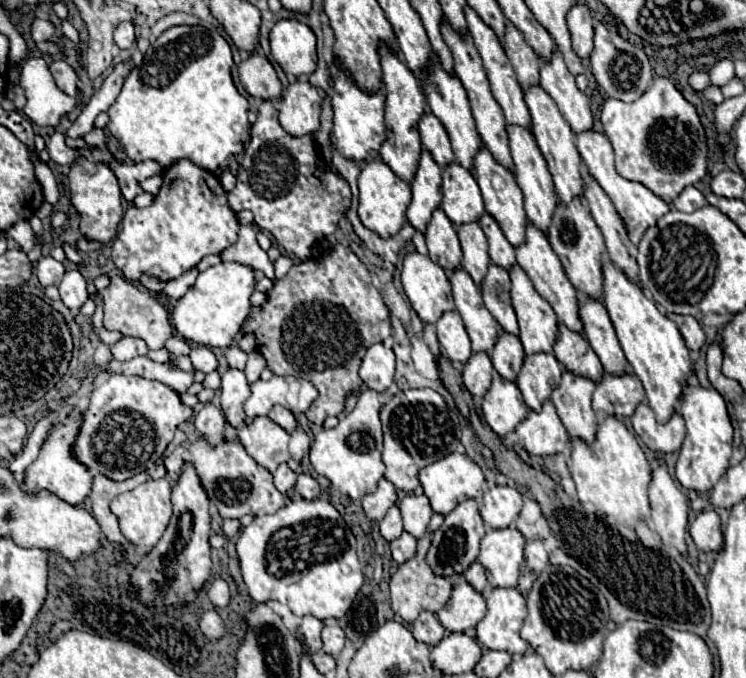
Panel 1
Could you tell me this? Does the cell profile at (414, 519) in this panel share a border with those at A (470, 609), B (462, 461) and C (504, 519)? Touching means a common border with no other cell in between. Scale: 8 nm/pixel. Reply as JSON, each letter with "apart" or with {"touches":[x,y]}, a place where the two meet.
{"A":"apart","B":{"touches":[429,502]},"C":"apart"}

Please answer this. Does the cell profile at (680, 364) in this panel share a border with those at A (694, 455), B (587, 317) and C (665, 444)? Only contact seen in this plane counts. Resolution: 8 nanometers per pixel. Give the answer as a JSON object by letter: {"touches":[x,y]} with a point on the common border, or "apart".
{"A":{"touches":[680,396]},"B":{"touches":[615,333]},"C":{"touches":[655,414]}}

